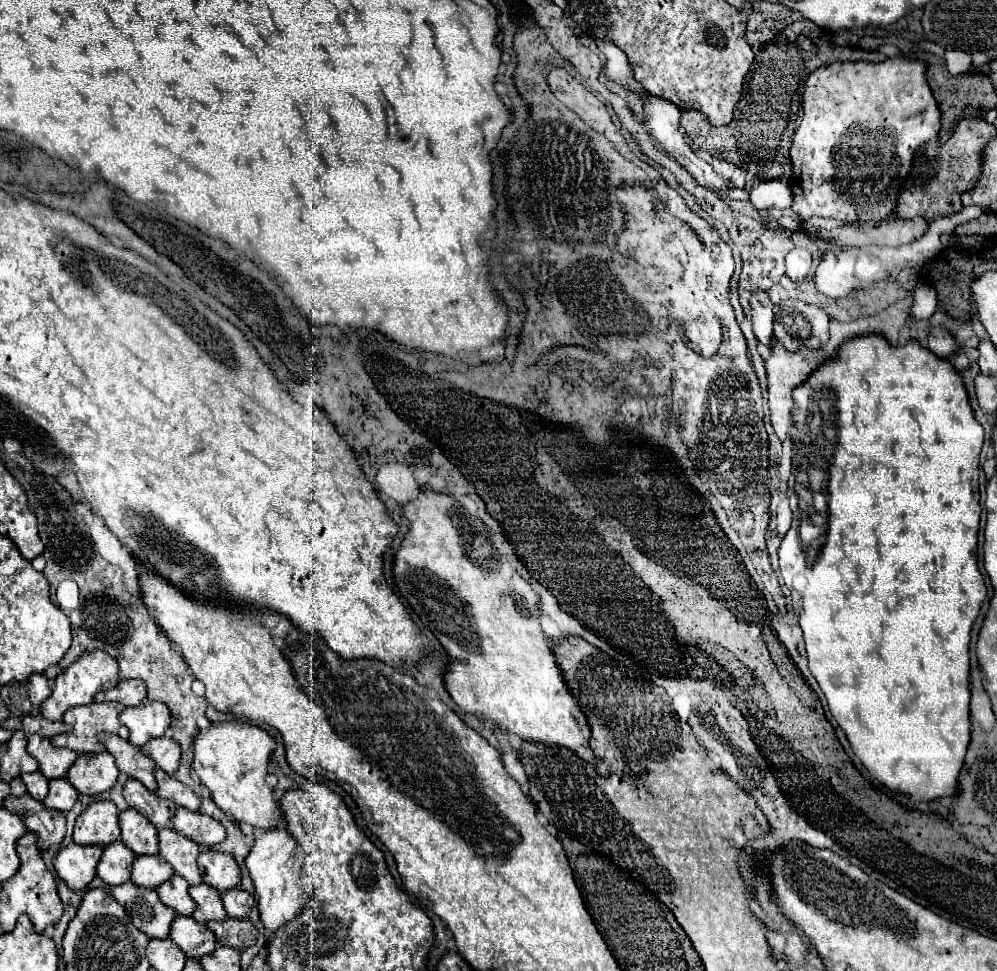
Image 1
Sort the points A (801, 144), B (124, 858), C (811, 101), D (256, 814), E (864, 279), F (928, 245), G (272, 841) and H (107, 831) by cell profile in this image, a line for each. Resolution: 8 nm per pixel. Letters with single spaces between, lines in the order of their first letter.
A C
B
D
E F
G
H

